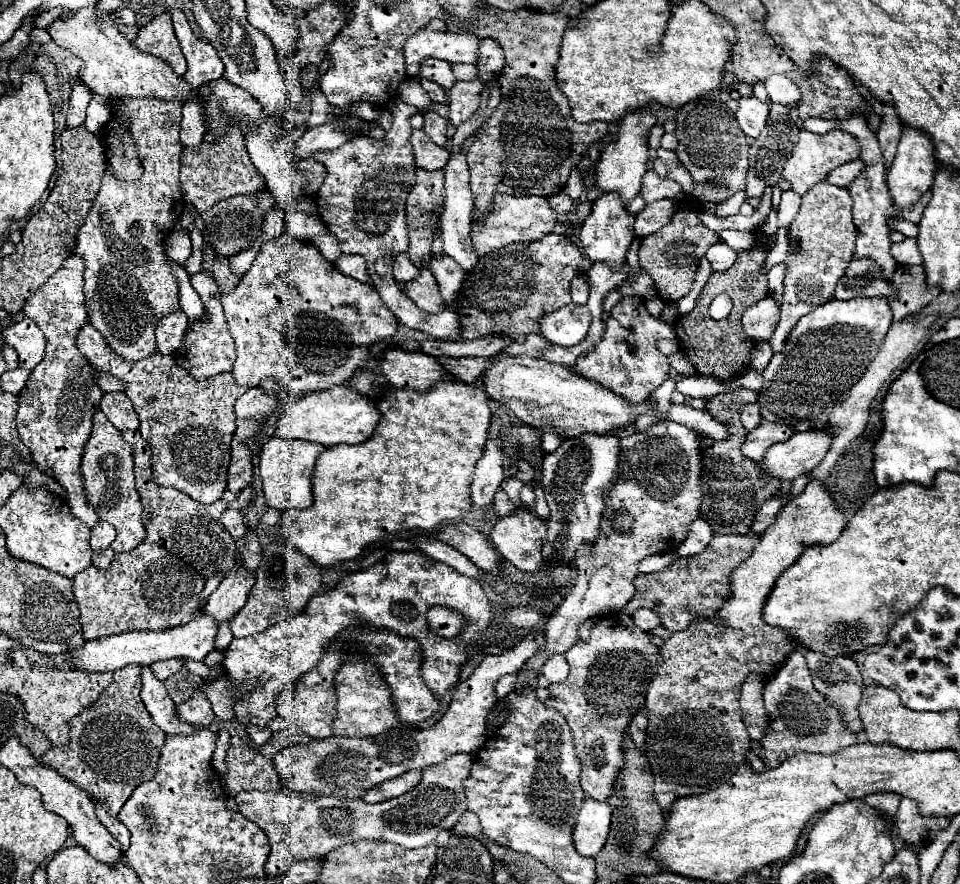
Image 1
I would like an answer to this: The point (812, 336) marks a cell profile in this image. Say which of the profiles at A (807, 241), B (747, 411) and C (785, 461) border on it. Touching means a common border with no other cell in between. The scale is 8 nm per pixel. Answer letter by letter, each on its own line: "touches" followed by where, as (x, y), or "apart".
A: touches (796, 323)
B: touches (759, 410)
C: touches (809, 430)

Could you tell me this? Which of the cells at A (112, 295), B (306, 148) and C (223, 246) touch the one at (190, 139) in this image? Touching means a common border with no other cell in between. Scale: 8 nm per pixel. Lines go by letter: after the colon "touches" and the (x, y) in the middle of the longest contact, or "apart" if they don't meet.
A: touches (179, 127)
B: apart
C: apart

